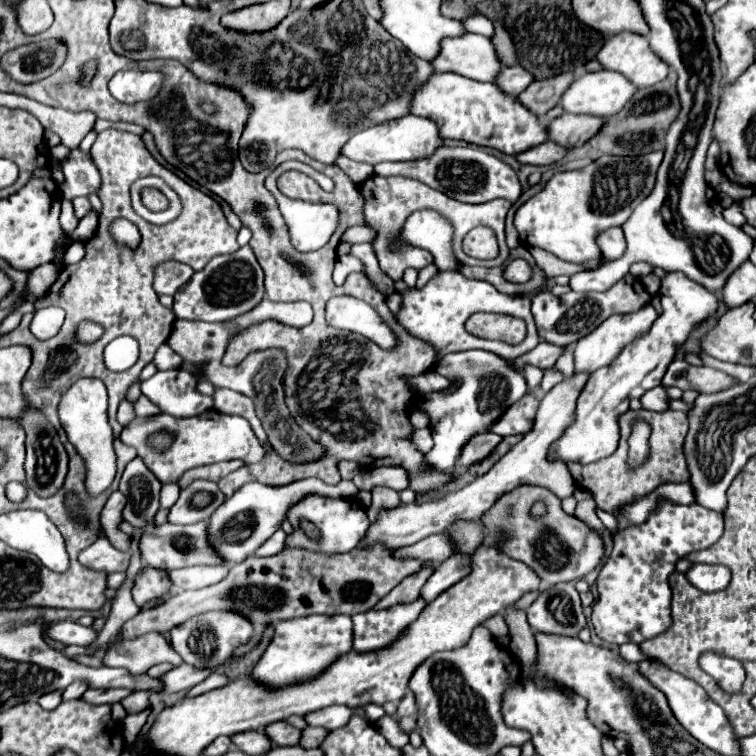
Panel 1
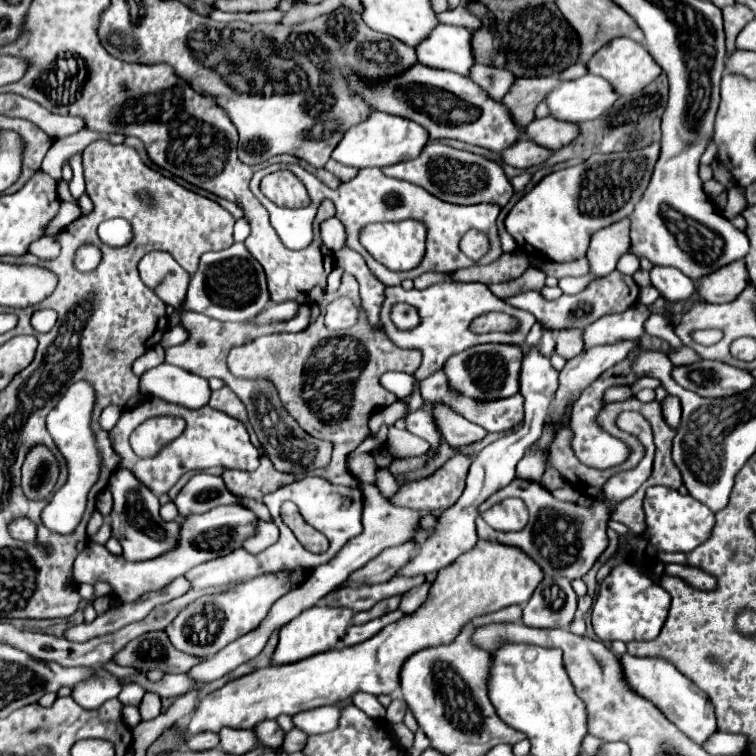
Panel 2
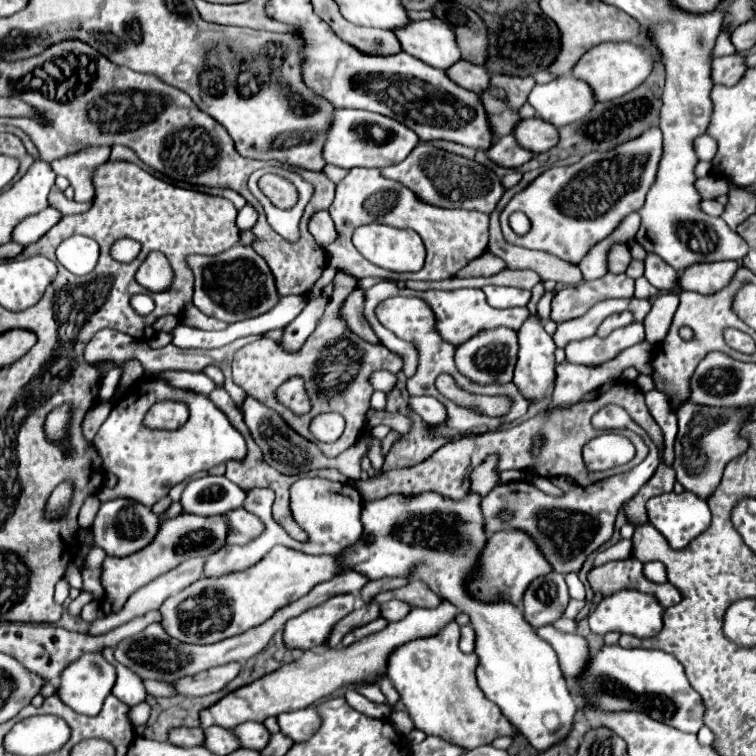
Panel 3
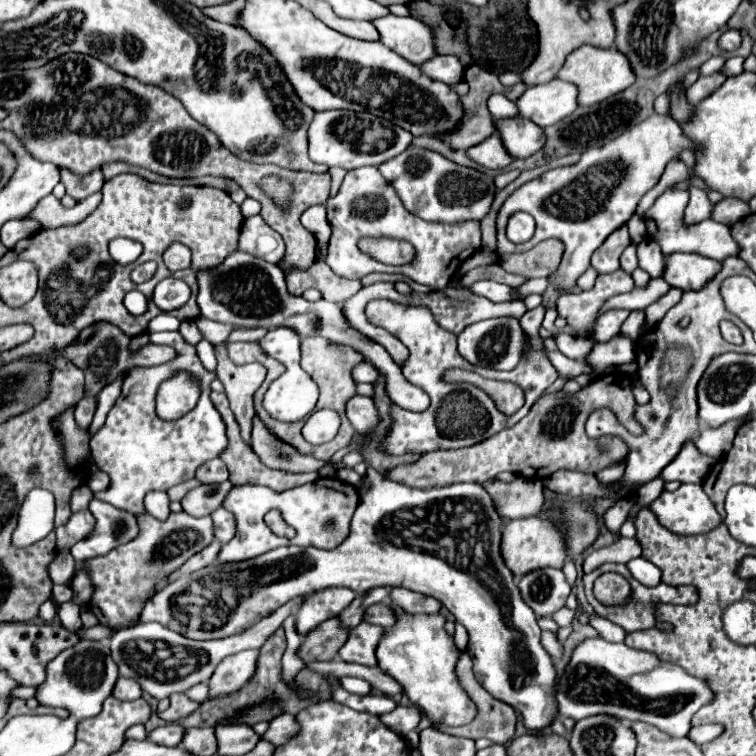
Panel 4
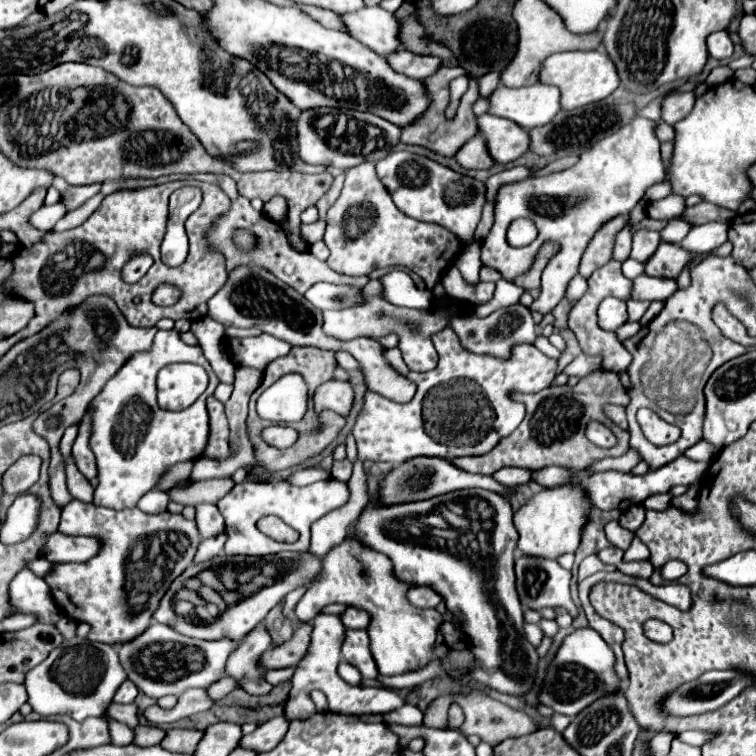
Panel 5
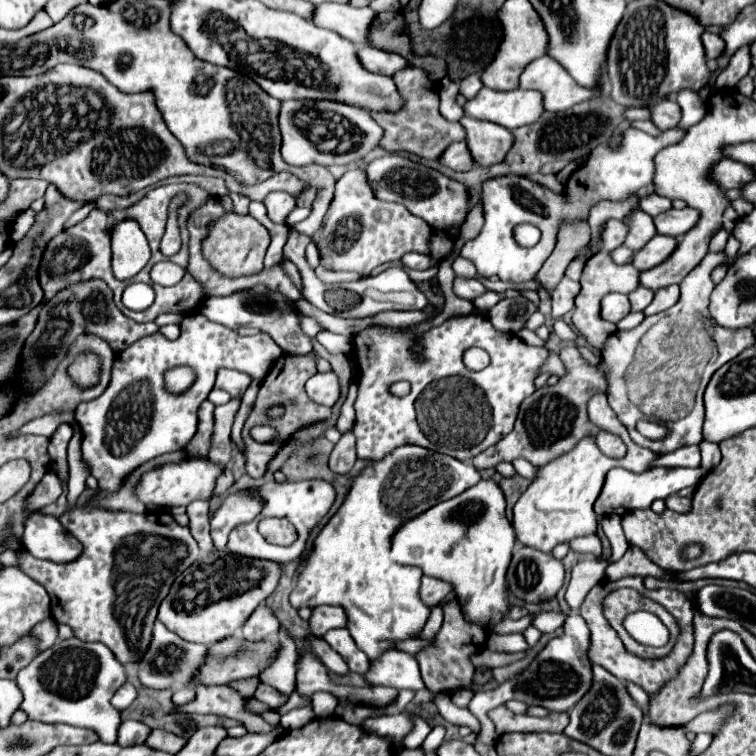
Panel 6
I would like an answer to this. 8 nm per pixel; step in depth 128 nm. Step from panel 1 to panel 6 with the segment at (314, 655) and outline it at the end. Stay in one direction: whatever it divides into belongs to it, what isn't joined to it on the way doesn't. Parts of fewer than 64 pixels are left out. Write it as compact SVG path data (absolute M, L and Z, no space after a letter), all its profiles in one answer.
M404 444L394 448L382 460L372 462L370 466L362 468L358 476L352 478L352 486L338 508L338 512L326 522L326 526L318 532L312 542L312 550L302 564L302 570L296 576L294 590L290 594L290 604L298 608L316 608L322 604L342 606L346 612L346 628L350 636L356 640L356 646L368 654L370 660L378 658L386 652L392 640L406 640L416 636L424 622L428 620L430 608L420 600L420 578L422 572L416 566L402 566L390 558L390 544L396 530L426 512L428 508L436 506L438 502L450 500L480 480L480 474L472 464L464 464L452 456L432 452L422 446Z

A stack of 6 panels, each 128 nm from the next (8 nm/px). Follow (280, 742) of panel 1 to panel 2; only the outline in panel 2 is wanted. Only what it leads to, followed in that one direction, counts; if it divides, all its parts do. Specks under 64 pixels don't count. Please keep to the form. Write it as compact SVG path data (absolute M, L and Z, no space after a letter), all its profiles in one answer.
M262 720L260 724L256 724L254 732L256 732L258 744L266 748L280 748L280 740L284 738L276 720Z

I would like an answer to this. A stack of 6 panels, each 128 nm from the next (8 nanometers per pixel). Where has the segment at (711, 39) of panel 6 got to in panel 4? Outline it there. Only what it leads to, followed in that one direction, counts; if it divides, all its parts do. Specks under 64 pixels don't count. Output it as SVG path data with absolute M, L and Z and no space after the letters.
M726 30L718 38L718 48L722 52L734 52L738 46L740 46L740 32L736 32L736 30Z

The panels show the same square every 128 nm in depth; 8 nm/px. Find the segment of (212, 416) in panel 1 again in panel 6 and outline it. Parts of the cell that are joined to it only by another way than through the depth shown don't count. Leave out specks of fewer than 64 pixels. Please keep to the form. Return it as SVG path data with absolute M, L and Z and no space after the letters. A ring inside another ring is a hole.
M202 314L186 316L176 340L152 334L118 352L106 392L92 402L80 402L76 408L76 422L84 434L82 460L90 474L98 478L100 490L118 490L126 474L142 462L172 450L182 450L184 444L188 444L196 432L198 406L208 398L220 368L234 368L262 380L280 356L282 348L270 336L264 336L264 332L240 336L222 324L210 322ZM176 366L190 366L196 372L194 384L180 394L168 392L164 384L166 370Z

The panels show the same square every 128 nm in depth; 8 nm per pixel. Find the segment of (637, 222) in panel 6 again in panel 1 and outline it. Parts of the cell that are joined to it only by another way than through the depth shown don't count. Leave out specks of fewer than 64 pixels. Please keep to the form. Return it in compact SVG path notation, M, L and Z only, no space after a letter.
M668 272L662 278L658 296L662 302L662 314L656 318L650 332L644 338L628 344L610 366L598 368L584 386L576 406L576 422L552 446L552 452L556 452L564 462L574 460L580 464L590 464L612 456L620 438L618 414L628 410L628 400L640 398L646 390L660 386L662 376L674 358L676 346L684 344L690 330L718 308L718 298L682 272Z

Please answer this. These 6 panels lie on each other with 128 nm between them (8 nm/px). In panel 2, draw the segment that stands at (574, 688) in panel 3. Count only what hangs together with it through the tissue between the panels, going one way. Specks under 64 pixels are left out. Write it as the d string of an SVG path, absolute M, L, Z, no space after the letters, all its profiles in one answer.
M626 652L620 656L620 664L622 664L624 680L630 686L630 690L636 692L638 696L650 700L652 704L656 704L656 708L672 724L676 724L688 738L702 744L710 734L716 732L714 708L712 708L708 696L704 696L704 692L700 692L692 684L692 680L688 680L678 668L674 668L672 662L668 662L660 656L630 656Z

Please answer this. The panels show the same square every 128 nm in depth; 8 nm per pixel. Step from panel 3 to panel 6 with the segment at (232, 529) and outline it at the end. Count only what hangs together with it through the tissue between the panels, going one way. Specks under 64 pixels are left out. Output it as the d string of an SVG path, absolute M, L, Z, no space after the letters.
M194 500L188 504L188 518L190 518L190 532L198 542L200 550L212 552L212 536L208 526L208 502Z

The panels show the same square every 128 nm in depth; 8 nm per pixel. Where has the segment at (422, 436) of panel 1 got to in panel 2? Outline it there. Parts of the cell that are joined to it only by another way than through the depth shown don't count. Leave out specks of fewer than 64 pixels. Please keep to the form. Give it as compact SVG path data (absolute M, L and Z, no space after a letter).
M390 426L386 446L388 446L388 452L390 452L394 458L420 456L420 454L424 454L424 452L430 448L430 444L428 444L426 440L420 440L418 436L412 436L412 434L408 434L406 430L398 430L398 428L394 428L394 426Z

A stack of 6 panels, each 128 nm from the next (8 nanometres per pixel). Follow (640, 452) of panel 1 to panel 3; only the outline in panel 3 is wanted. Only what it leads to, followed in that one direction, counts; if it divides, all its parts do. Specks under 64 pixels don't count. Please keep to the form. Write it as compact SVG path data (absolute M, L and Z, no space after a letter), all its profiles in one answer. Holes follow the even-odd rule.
M611 404L600 408L592 416L592 426L598 430L628 428L644 440L644 444L650 448L650 452L636 468L632 468L624 474L614 474L610 478L604 478L588 488L576 486L572 492L568 492L564 496L544 494L532 482L520 480L520 482L496 486L488 496L482 498L482 512L484 512L486 524L488 524L488 534L498 532L498 530L508 530L508 528L526 530L536 540L536 544L540 544L540 550L544 552L544 556L548 558L552 568L562 574L578 572L582 568L586 556L590 552L594 552L598 546L602 546L612 536L614 518L618 514L618 508L624 502L628 502L634 494L638 494L638 490L654 476L654 472L658 470L658 466L662 462L658 446L648 438L648 434L640 426L636 426L630 420L630 416L622 407ZM502 512L510 512L512 518L502 520L500 518Z

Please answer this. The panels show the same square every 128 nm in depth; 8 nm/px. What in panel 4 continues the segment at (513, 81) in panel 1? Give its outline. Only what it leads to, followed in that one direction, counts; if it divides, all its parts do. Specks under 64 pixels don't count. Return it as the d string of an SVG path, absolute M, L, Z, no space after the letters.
M434 56L418 64L418 68L424 76L446 82L450 86L456 86L464 80L464 66L456 60L456 56Z

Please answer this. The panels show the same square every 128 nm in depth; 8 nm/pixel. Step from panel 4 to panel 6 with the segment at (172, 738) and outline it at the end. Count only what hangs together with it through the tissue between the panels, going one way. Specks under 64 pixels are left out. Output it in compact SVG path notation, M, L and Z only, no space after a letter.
M124 720L118 728L118 744L120 746L134 746L134 744L144 744L144 740L148 738L150 728L142 722L136 720Z

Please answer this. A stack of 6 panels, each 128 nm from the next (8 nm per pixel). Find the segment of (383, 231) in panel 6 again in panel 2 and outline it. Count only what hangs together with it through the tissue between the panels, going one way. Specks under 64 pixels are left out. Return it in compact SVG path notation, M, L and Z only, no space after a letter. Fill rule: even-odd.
M360 168L356 178L342 182L336 190L330 192L330 200L336 206L336 218L344 224L346 228L346 246L356 250L372 270L372 274L386 286L398 286L404 278L416 278L424 272L440 272L440 274L452 274L460 268L472 266L472 260L460 250L460 240L468 230L478 230L488 236L490 250L482 256L482 264L494 262L502 252L500 252L500 242L498 242L498 232L496 232L496 218L500 212L500 206L492 204L476 204L476 206L454 206L448 202L438 200L436 196L428 194L424 188L418 188L410 182L388 178L382 174L380 168ZM396 220L418 220L426 226L428 236L426 236L426 256L424 256L424 268L416 268L412 272L392 272L386 270L382 264L372 260L368 252L358 244L358 228L368 224L368 222L396 222Z

